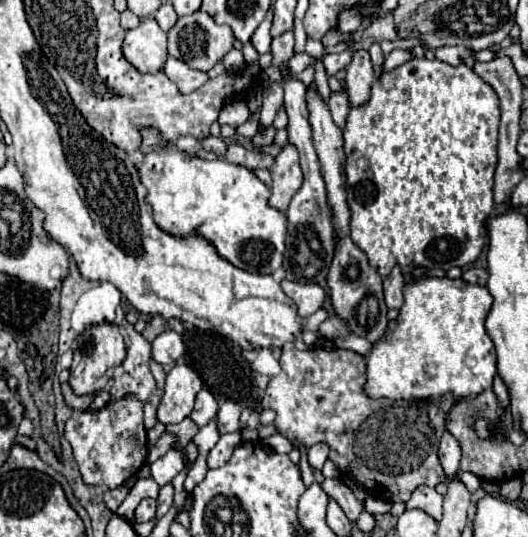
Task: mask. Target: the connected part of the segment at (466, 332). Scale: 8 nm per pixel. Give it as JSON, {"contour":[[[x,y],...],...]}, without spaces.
{"contour":[[[419,278],[405,284],[405,304],[383,338],[367,354],[365,394],[393,400],[431,400],[433,404],[475,396],[493,386],[495,354],[485,330],[491,294],[463,278]]]}

